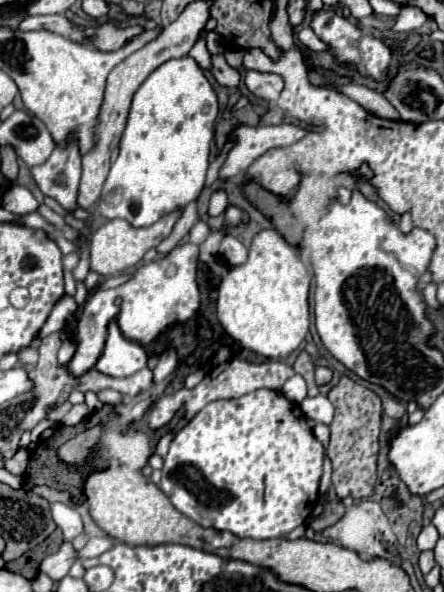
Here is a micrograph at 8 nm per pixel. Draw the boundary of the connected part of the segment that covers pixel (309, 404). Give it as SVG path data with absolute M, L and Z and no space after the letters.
M316 395L316 397L306 397L302 403L300 403L302 411L306 417L314 419L314 421L320 421L320 423L330 423L332 417L334 417L334 405L328 401L328 397L324 395Z

